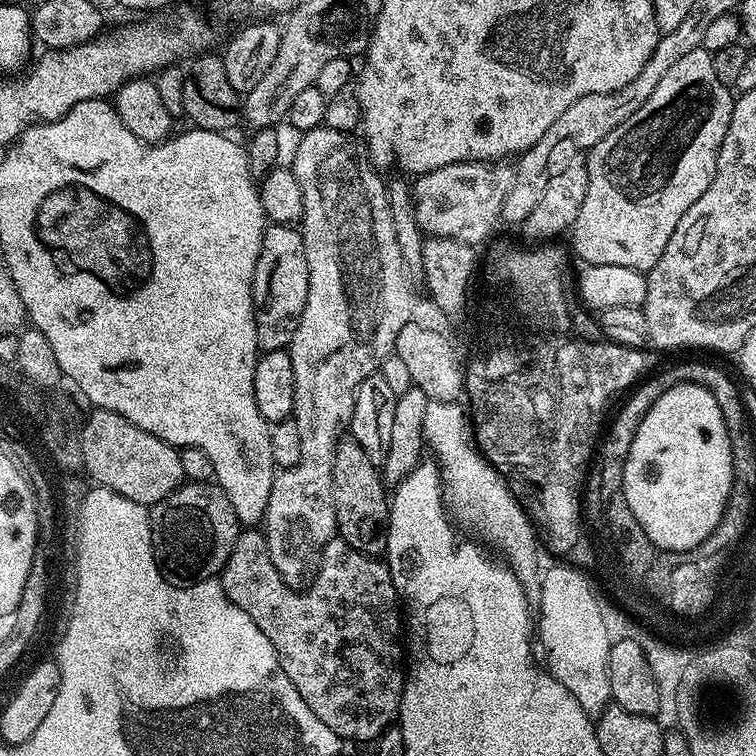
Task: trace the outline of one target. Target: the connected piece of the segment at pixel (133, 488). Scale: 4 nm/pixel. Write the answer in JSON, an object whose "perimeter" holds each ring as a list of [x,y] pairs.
{"perimeter":[[[97,408],[89,413],[88,421],[80,428],[78,460],[92,482],[145,506],[157,504],[180,487],[184,471],[180,453],[173,445],[146,434],[146,430],[138,430],[134,422],[126,422],[126,418],[110,410]]]}

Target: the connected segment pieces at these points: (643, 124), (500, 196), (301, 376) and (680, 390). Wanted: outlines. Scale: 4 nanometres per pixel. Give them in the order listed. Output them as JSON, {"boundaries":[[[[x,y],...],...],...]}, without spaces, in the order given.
{"boundaries":[[[[703,46],[674,62],[662,82],[658,82],[654,94],[622,126],[614,126],[602,142],[588,149],[586,198],[582,198],[582,210],[578,210],[578,218],[574,218],[570,229],[571,251],[576,251],[585,265],[626,266],[647,274],[662,258],[662,250],[666,250],[674,226],[682,222],[682,214],[706,194],[716,173],[722,138],[726,138],[730,126],[733,103],[733,89],[714,74],[712,53]]],[[[471,160],[417,175],[412,197],[420,231],[429,237],[441,236],[480,246],[498,225],[502,202],[506,202],[506,194],[512,189],[512,173],[513,169],[504,162]]],[[[323,126],[303,133],[299,139],[300,142],[297,141],[294,146],[297,153],[291,159],[290,167],[298,178],[298,186],[302,186],[302,210],[304,215],[299,221],[298,227],[300,233],[304,235],[304,245],[306,246],[308,293],[306,294],[306,306],[302,310],[302,318],[298,322],[298,330],[294,330],[294,338],[287,351],[294,362],[294,406],[292,407],[291,419],[295,420],[298,426],[298,435],[302,441],[302,454],[298,457],[298,462],[294,466],[279,469],[276,477],[272,479],[270,498],[262,521],[262,531],[266,537],[270,562],[274,562],[274,570],[278,570],[278,574],[284,577],[284,581],[297,590],[303,589],[309,583],[316,567],[320,565],[320,555],[324,553],[324,547],[337,535],[334,498],[332,497],[332,467],[334,466],[336,445],[340,443],[346,429],[352,422],[358,386],[362,386],[364,379],[373,375],[379,369],[380,364],[386,357],[393,355],[396,339],[402,330],[402,326],[406,326],[417,315],[416,292],[412,289],[414,280],[408,274],[408,267],[404,264],[402,258],[402,250],[398,246],[398,238],[394,234],[394,218],[390,214],[390,206],[388,205],[386,180],[385,177],[380,177],[383,175],[377,171],[372,161],[369,160],[367,147],[357,137],[349,133]]],[[[675,384],[673,388],[666,390],[666,394],[662,394],[662,398],[658,398],[658,402],[654,402],[654,406],[650,406],[646,418],[642,418],[642,422],[638,426],[638,434],[634,434],[634,442],[628,447],[628,456],[622,465],[624,473],[622,495],[624,501],[630,506],[634,518],[638,518],[642,530],[646,530],[650,542],[664,552],[689,553],[696,549],[719,526],[719,522],[723,518],[725,504],[727,504],[728,498],[733,492],[731,442],[728,437],[728,427],[724,421],[725,409],[720,408],[720,402],[717,396],[710,394],[710,390],[706,390],[702,386],[697,384]]]]}

